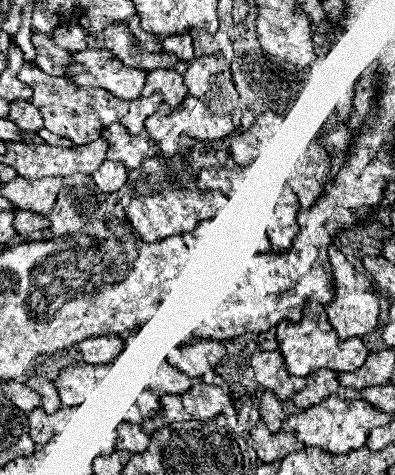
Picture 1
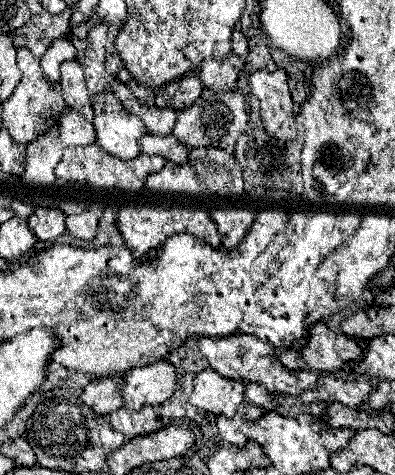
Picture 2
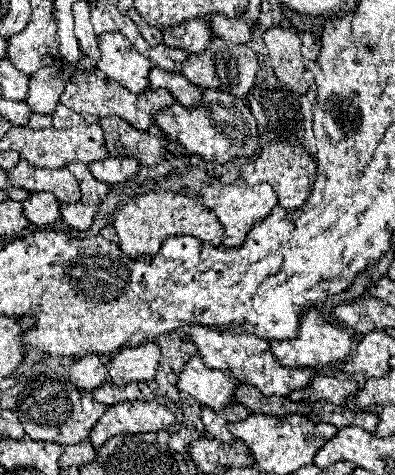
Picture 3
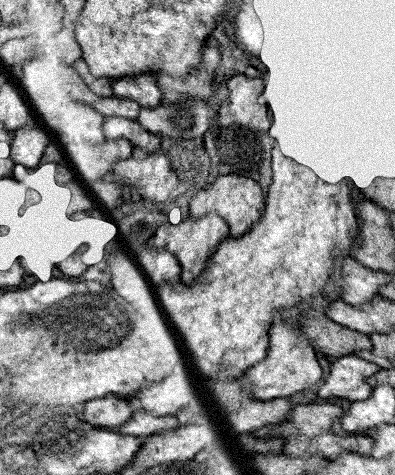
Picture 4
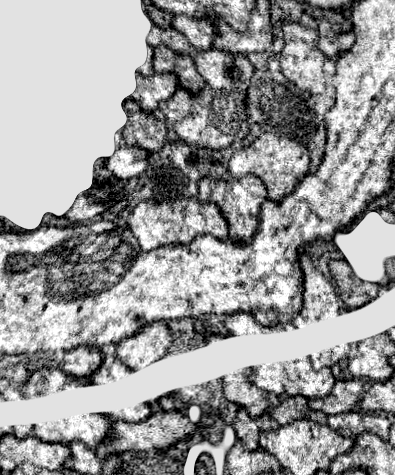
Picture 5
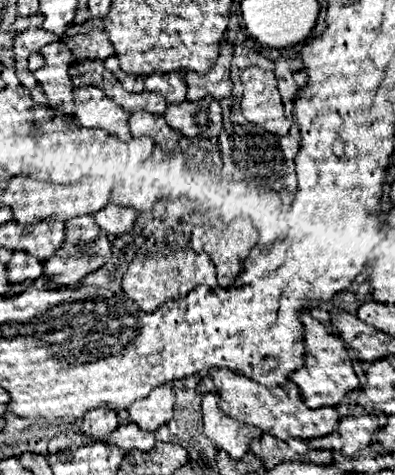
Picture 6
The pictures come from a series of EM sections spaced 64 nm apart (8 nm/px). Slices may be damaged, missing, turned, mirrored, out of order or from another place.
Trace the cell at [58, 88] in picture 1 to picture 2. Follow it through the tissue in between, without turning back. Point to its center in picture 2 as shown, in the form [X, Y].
[92, 164]

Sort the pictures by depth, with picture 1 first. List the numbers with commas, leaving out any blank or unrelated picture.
1, 5, 6, 4, 3, 2

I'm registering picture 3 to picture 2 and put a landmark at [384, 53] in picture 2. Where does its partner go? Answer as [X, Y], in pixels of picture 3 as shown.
[394, 15]

